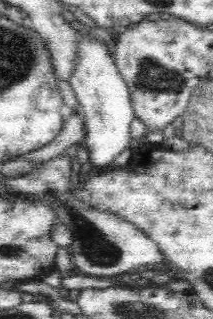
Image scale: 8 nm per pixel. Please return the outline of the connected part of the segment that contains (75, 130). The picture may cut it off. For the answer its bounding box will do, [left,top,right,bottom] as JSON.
[24,107,85,162]

